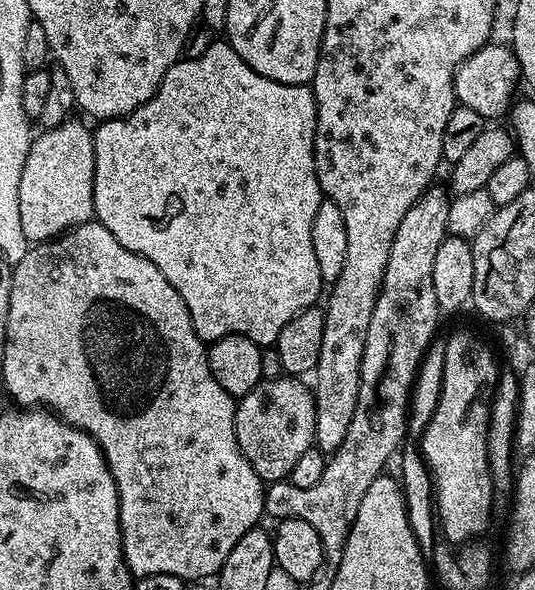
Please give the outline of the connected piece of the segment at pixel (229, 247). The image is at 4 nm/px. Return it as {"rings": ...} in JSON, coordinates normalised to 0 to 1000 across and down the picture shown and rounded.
{"rings":[[[406,68],[394,81],[387,81],[387,88],[379,88],[379,95],[340,97],[333,102],[305,129],[286,166],[269,173],[252,190],[236,200],[198,200],[183,214],[189,215],[174,220],[174,361],[179,375],[194,380],[200,393],[207,393],[207,400],[215,400],[230,420],[282,441],[282,447],[290,447],[290,454],[312,468],[312,481],[320,481],[335,502],[342,502],[357,549],[364,549],[364,563],[378,580],[396,583],[417,569],[445,566],[462,569],[484,588],[508,588],[521,563],[529,563],[529,556],[536,556],[536,549],[544,549],[559,529],[587,517],[604,490],[596,446],[589,441],[581,415],[581,380],[604,339],[585,263],[585,239],[593,229],[593,178],[583,151],[576,144],[521,142],[514,136],[499,136],[499,129],[484,129],[484,122],[460,108],[426,69]]]}

